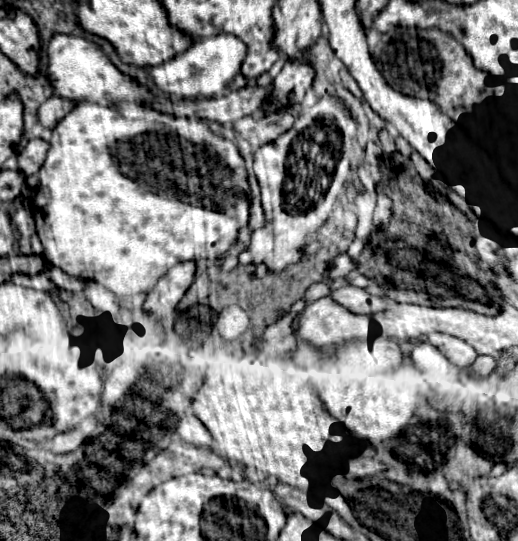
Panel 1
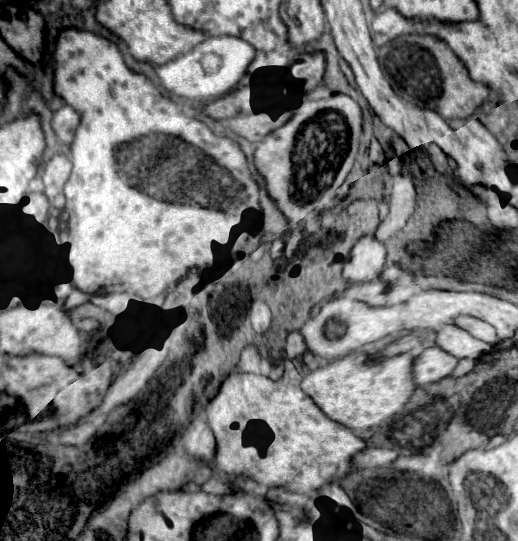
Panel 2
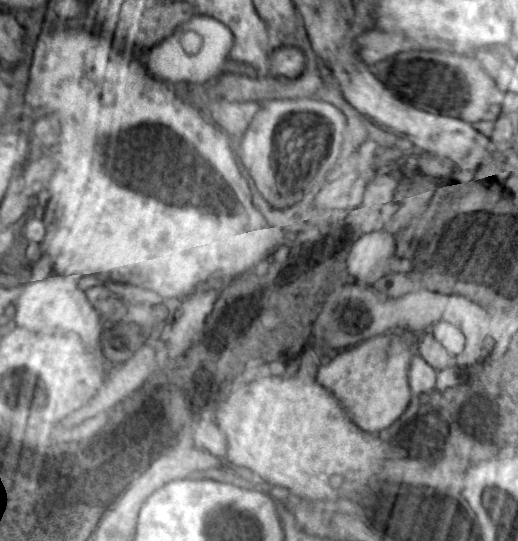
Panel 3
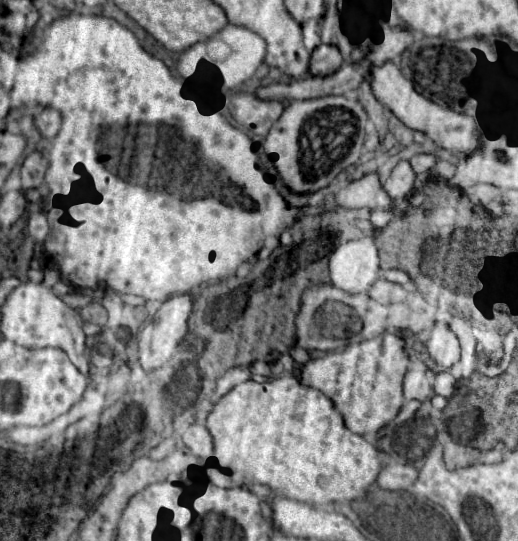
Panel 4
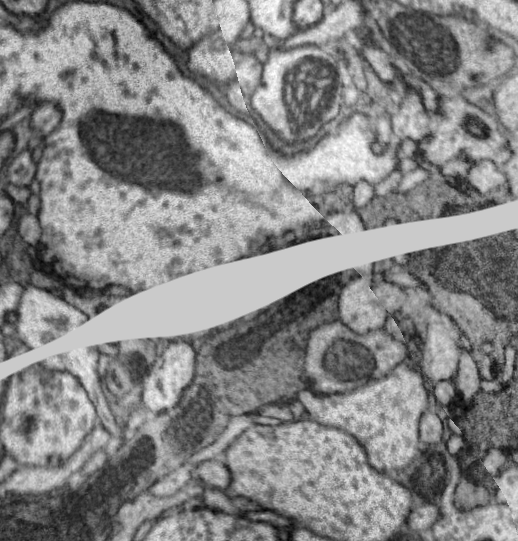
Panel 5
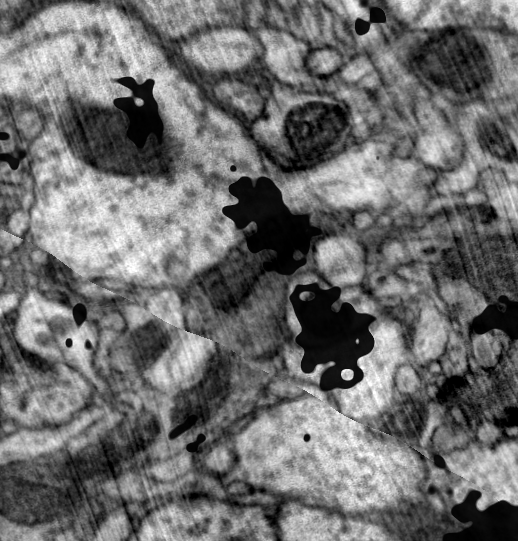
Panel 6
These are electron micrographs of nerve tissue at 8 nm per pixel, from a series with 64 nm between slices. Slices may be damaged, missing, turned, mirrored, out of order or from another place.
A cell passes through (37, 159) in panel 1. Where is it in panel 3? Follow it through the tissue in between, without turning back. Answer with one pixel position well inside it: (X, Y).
(37, 177)

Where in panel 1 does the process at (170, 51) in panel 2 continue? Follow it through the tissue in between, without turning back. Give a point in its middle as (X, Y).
(123, 10)

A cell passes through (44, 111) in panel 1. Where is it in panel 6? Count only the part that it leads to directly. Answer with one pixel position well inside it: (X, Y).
(28, 124)

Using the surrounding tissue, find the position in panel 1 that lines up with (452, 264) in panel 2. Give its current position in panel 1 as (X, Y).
(432, 277)

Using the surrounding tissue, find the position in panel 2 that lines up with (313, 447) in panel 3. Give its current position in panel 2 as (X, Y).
(304, 445)

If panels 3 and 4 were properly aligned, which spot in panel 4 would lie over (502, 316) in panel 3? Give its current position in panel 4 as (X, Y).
(496, 328)

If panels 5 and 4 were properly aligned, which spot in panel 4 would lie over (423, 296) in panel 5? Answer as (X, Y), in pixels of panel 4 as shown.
(430, 293)

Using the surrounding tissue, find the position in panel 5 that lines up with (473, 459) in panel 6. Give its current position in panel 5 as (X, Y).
(492, 515)

